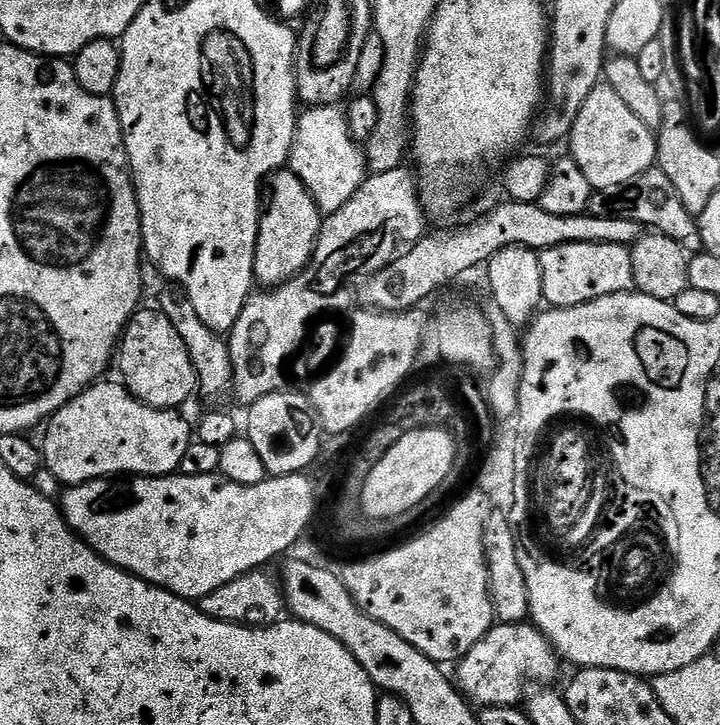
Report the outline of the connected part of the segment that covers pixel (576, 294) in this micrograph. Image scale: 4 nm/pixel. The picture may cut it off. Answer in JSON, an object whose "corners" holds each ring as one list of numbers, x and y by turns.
{"corners":[[574,242,540,252,544,304,554,308,573,308,603,296,617,296,636,288,631,251,622,244]]}

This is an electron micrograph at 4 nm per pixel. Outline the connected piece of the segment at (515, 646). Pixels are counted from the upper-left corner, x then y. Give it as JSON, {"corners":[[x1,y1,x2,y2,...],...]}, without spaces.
{"corners":[[531,623,493,625,473,650,467,652,456,670,457,687,469,703,485,708,490,706,514,706,523,699,522,680,534,680,537,684,551,683,558,674,559,655,540,629]]}

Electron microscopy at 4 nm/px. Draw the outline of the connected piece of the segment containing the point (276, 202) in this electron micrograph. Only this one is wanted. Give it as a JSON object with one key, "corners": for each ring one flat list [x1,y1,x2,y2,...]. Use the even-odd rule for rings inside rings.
{"corners":[[277,170,270,177,272,201,267,201,260,218,260,233,256,239,254,276,261,285,287,284,293,276,308,267,320,236,322,213,306,186,290,170]]}

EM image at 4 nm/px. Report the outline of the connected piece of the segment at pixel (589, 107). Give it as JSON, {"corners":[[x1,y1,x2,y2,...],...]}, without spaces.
{"corners":[[601,83,590,98,582,102,582,110,578,110,578,118,574,118,566,144,572,147,571,158,578,162,593,190,630,182,630,178,638,178,638,174,656,164,656,132,636,117,606,83]]}

